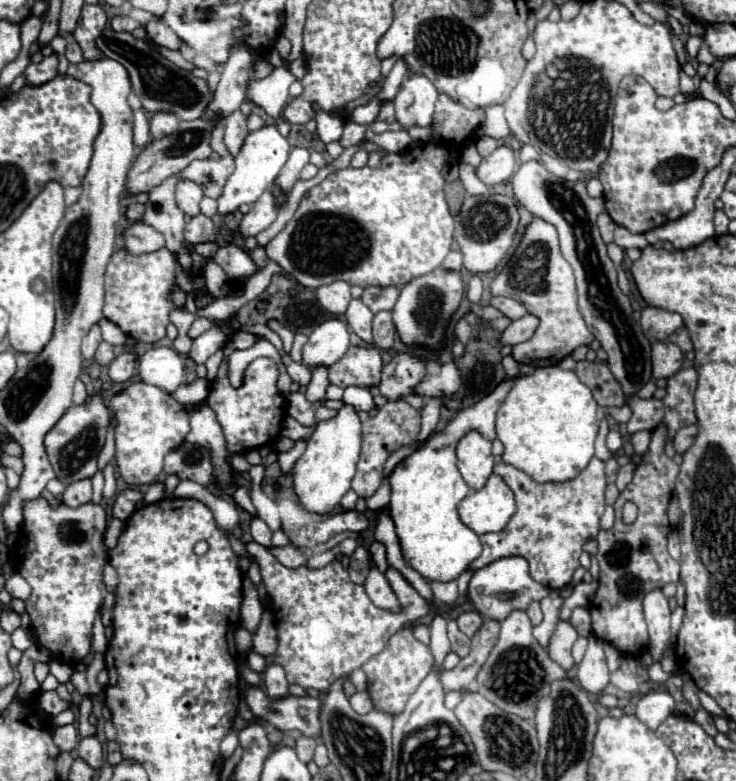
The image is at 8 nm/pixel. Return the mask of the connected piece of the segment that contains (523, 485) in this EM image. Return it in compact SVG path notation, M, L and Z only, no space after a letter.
M594 457L580 475L564 483L536 483L530 475L518 471L508 463L494 465L494 473L504 477L506 485L514 491L516 513L502 531L480 535L484 551L470 565L470 569L482 569L496 559L520 555L530 563L530 577L534 581L542 583L548 589L566 587L572 581L574 571L580 567L578 559L582 545L600 529L598 523L606 507L604 463Z

